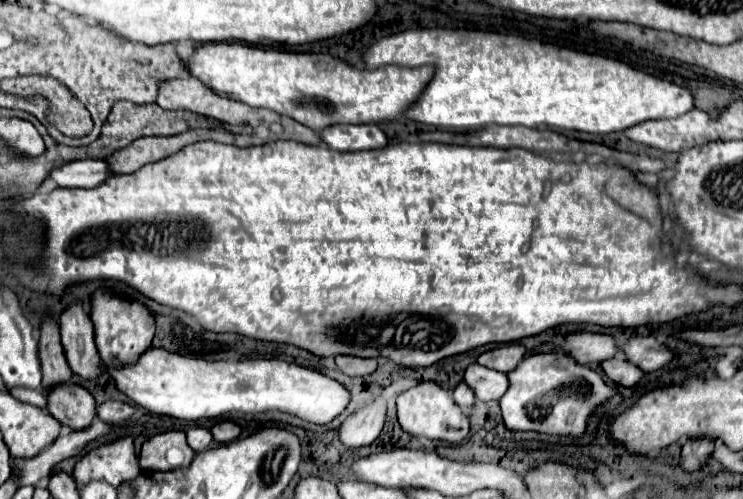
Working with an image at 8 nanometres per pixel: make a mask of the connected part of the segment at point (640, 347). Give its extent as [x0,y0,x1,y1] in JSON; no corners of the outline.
[621,336,673,372]

